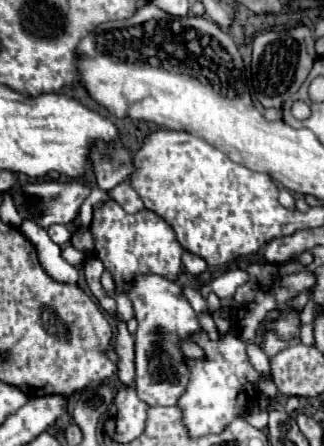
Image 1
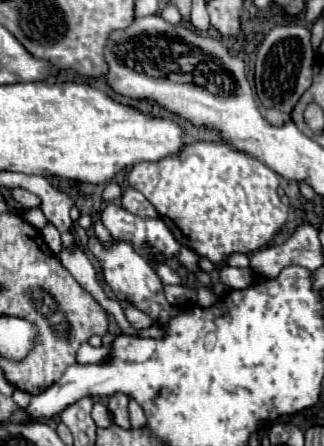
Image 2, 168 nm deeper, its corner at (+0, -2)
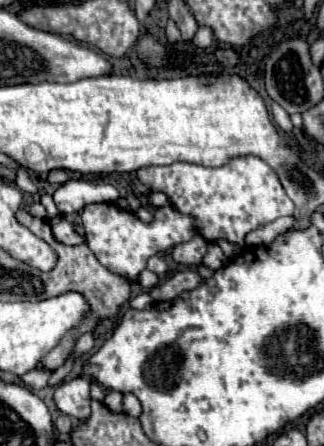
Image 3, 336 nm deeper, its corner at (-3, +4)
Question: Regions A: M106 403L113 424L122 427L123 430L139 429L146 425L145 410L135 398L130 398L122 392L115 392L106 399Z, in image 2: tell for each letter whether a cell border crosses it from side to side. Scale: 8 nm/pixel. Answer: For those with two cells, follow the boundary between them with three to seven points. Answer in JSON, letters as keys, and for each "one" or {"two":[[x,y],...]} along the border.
{"A":{"two":[[130,398],[127,409],[133,428]]}}

